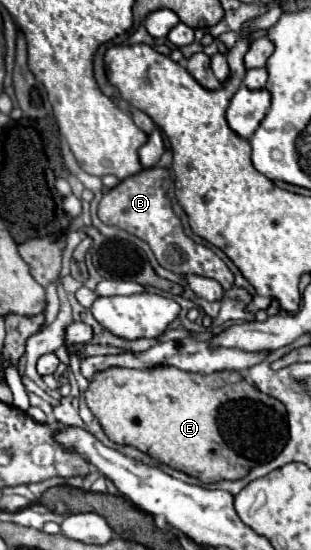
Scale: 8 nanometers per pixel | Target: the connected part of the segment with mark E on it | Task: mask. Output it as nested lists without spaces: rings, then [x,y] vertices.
[[[167,365],[143,371],[113,367],[95,375],[85,391],[85,399],[87,407],[99,419],[105,435],[113,443],[131,445],[177,471],[201,479],[203,483],[243,479],[255,465],[273,461],[289,441],[285,405],[275,397],[261,393],[239,371],[203,375]]]

